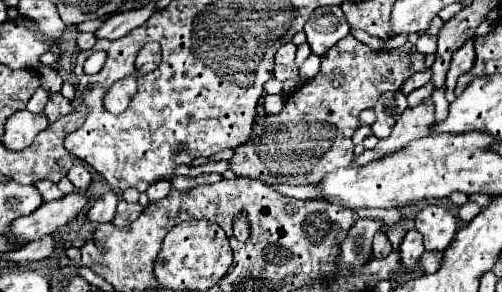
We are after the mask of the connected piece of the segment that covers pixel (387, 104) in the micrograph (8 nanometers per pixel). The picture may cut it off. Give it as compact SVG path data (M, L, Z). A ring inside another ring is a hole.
M399 90L395 92L385 92L377 104L375 104L375 124L371 126L373 134L377 138L387 138L389 132L391 132L391 124L395 124L399 112L403 112L403 108L407 108L407 98L405 94L401 94Z

